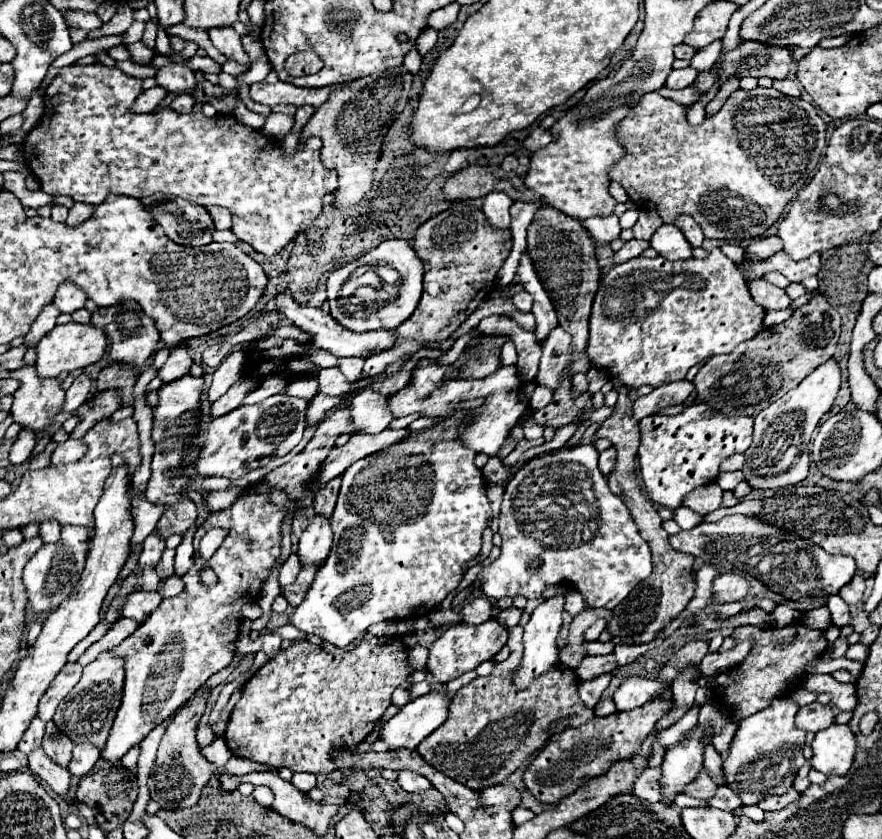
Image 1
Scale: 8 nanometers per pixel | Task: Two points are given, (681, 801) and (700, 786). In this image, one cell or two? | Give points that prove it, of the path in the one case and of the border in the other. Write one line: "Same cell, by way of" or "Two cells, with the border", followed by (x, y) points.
Two cells, with the border (682, 794), (688, 795), (689, 797), (706, 800)

